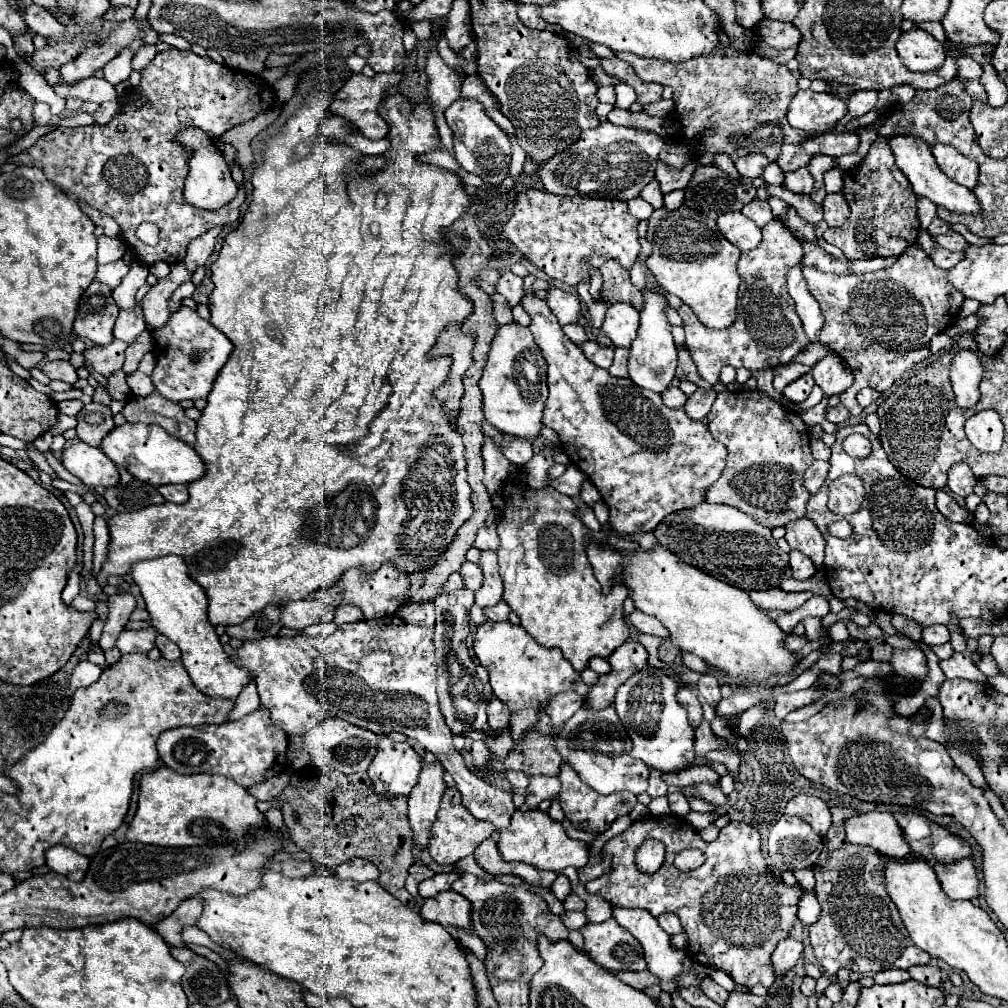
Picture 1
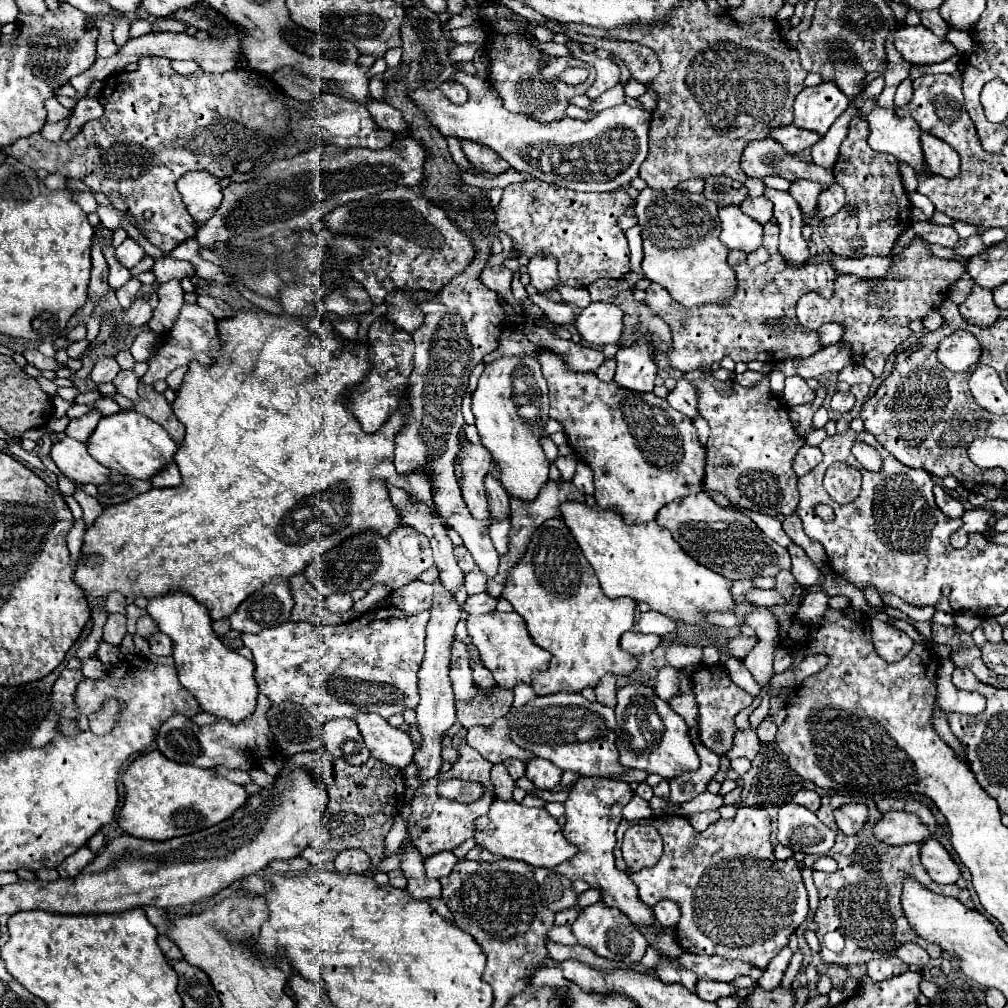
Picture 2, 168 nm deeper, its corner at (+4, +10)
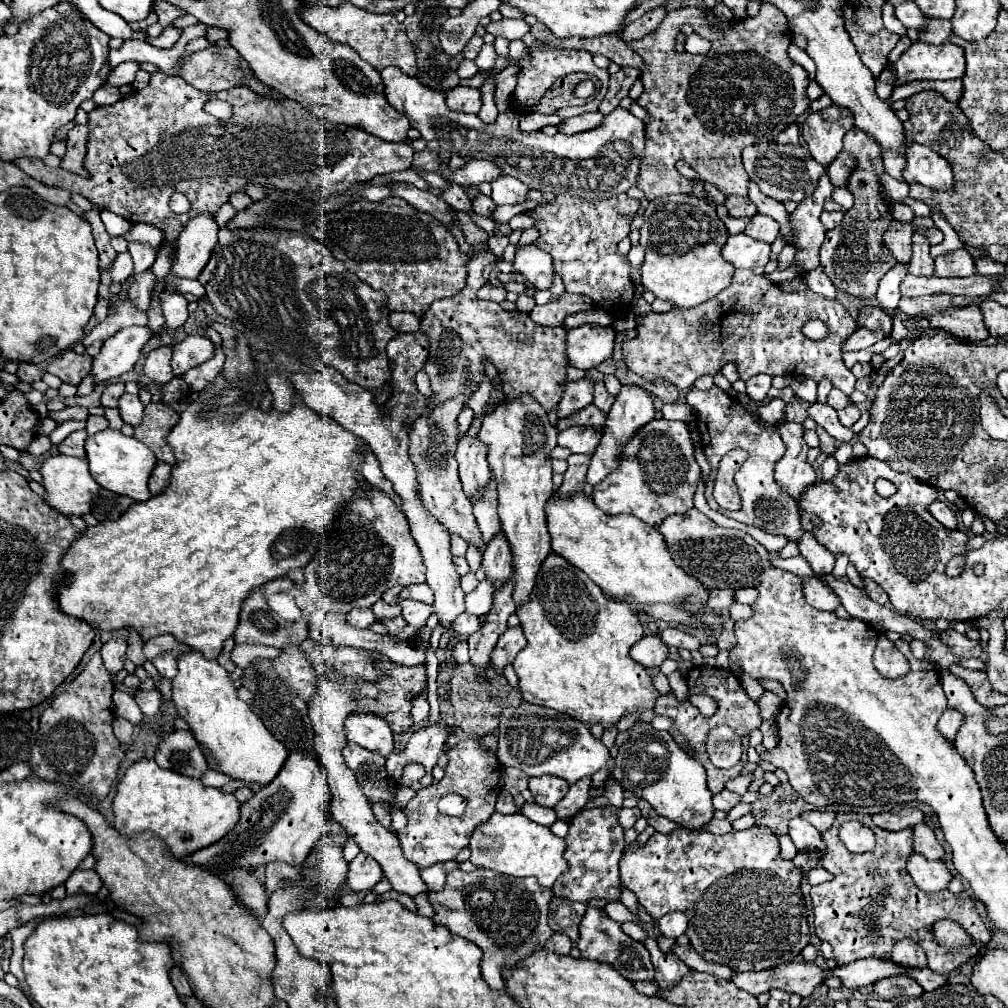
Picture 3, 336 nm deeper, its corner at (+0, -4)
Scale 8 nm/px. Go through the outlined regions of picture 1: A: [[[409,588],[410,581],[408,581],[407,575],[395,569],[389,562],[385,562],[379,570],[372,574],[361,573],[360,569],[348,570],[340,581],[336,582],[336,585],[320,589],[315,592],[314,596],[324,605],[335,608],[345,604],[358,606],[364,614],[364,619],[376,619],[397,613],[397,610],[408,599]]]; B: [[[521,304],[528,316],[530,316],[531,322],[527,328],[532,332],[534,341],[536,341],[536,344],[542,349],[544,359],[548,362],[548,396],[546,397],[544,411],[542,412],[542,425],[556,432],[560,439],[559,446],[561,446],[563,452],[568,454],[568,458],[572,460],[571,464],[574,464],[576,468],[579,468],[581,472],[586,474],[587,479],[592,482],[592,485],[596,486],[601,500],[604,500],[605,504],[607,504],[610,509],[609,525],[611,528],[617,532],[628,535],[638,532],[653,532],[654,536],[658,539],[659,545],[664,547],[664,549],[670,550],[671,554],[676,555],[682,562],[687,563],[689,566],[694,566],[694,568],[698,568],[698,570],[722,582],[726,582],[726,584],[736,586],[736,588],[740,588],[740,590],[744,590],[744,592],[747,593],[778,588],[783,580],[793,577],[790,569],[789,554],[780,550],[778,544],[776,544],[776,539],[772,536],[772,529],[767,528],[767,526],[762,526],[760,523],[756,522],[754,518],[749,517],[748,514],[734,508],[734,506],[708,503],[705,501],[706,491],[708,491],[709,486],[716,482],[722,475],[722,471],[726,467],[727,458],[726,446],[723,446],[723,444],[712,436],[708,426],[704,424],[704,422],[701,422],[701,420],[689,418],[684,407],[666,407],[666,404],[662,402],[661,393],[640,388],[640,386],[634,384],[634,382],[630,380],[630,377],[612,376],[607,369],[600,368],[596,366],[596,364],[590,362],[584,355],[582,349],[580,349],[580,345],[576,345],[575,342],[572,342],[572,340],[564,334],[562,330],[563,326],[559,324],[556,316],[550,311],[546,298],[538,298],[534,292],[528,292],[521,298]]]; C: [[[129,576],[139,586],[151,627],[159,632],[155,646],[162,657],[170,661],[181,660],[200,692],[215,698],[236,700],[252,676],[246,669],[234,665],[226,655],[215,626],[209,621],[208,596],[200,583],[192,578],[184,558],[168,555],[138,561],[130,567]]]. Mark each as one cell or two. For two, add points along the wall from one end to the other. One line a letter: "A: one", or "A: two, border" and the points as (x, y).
A: one
B: two, border (704, 501), (691, 507), (683, 507), (672, 511), (653, 531)
C: two, border (158, 633), (166, 635), (177, 645), (181, 659)

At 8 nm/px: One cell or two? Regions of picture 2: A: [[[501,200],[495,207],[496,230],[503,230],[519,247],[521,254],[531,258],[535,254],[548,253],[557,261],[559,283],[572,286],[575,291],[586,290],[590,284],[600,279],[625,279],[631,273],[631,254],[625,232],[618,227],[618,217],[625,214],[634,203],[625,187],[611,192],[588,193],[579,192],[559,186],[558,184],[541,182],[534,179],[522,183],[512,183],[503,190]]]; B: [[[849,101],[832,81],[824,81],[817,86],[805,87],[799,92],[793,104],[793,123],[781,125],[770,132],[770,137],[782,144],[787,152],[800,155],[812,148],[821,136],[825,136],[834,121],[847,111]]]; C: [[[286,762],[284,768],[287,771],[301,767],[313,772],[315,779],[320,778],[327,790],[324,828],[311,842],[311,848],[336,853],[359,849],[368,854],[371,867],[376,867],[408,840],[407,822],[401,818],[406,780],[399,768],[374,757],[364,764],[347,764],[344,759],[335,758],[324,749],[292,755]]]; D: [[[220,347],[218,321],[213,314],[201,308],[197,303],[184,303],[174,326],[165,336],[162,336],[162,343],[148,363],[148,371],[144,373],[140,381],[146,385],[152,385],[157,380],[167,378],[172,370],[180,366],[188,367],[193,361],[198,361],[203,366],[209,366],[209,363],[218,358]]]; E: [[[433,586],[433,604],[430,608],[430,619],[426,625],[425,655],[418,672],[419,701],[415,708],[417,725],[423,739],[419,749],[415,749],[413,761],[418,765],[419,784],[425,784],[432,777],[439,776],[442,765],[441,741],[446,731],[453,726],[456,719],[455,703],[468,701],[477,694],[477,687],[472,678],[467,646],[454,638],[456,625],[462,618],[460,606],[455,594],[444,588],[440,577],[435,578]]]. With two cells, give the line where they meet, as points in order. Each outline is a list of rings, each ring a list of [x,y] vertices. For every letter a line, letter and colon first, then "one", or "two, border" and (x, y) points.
A: one
B: two, border (792, 123), (805, 130), (814, 131), (820, 136)
C: two, border (400, 813), (397, 811), (392, 816), (392, 825), (383, 839), (384, 858)
D: one
E: two, border (455, 640), (450, 651), (449, 678), (456, 701)

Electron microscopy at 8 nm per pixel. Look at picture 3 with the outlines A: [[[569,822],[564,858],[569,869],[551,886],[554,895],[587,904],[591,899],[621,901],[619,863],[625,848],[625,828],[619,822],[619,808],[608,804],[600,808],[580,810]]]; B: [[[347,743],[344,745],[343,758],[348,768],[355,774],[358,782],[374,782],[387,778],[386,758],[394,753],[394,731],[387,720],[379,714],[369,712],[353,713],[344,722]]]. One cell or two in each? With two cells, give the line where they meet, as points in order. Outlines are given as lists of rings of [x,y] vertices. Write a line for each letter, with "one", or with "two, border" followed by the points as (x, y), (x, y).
A: one
B: two, border (347, 741), (353, 741), (358, 745), (379, 753), (385, 759)

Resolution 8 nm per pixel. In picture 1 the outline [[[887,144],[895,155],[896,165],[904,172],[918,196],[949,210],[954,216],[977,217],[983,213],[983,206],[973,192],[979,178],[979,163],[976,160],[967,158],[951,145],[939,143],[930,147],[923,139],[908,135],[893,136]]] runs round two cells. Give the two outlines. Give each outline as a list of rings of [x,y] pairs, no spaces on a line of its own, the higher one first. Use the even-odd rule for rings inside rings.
[[[899,135],[889,138],[887,144],[890,146],[891,153],[895,155],[896,165],[904,172],[912,190],[918,196],[929,199],[940,208],[949,210],[949,213],[953,213],[954,216],[977,217],[983,213],[983,206],[980,205],[979,198],[976,198],[973,190],[957,184],[942,172],[933,158],[931,147],[923,139]]]
[[[939,143],[931,146],[933,158],[942,172],[959,185],[973,190],[978,183],[979,163],[967,158],[951,145]]]

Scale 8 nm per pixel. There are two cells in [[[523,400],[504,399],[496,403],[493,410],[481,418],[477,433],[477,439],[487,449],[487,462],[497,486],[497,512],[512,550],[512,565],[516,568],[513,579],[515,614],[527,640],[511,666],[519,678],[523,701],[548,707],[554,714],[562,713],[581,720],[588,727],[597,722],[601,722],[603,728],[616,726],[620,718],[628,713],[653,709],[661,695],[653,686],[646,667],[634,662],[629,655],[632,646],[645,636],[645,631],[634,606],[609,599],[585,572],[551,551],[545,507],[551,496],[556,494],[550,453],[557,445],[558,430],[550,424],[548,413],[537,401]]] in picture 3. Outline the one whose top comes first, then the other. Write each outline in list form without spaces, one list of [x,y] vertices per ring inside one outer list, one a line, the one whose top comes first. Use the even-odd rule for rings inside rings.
[[[504,399],[496,403],[493,410],[485,413],[481,418],[480,431],[477,433],[477,439],[483,442],[487,449],[487,462],[497,486],[497,512],[501,527],[504,529],[505,537],[508,539],[512,550],[512,565],[516,568],[513,579],[513,601],[515,601],[516,606],[523,605],[531,598],[536,575],[539,573],[542,562],[551,552],[551,539],[547,527],[545,507],[551,496],[556,494],[556,489],[552,483],[554,471],[552,471],[550,453],[557,445],[558,436],[558,430],[550,424],[545,409],[535,400],[529,399],[530,402],[522,402],[523,400]]]
[[[551,551],[542,562],[528,602],[516,607],[526,646],[513,660],[519,678],[523,701],[548,707],[554,714],[562,713],[590,725],[601,722],[603,728],[615,725],[624,715],[653,709],[660,697],[645,666],[630,658],[630,650],[645,633],[634,606],[614,601],[604,595],[596,582],[573,566],[568,559]]]

